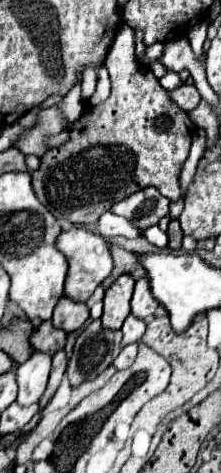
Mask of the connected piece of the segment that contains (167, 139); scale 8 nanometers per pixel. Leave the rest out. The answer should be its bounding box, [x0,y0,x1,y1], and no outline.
[33,24,195,224]

